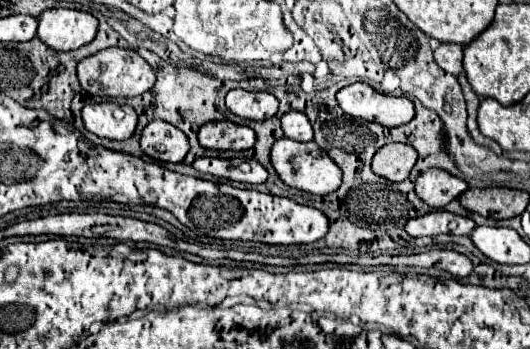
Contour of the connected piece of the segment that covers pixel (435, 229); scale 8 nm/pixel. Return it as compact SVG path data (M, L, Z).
M435 209L423 217L409 219L405 229L411 237L425 237L425 235L433 237L433 235L441 235L441 233L471 235L471 231L475 229L475 223L469 217L461 217L461 215L443 211L443 209Z

